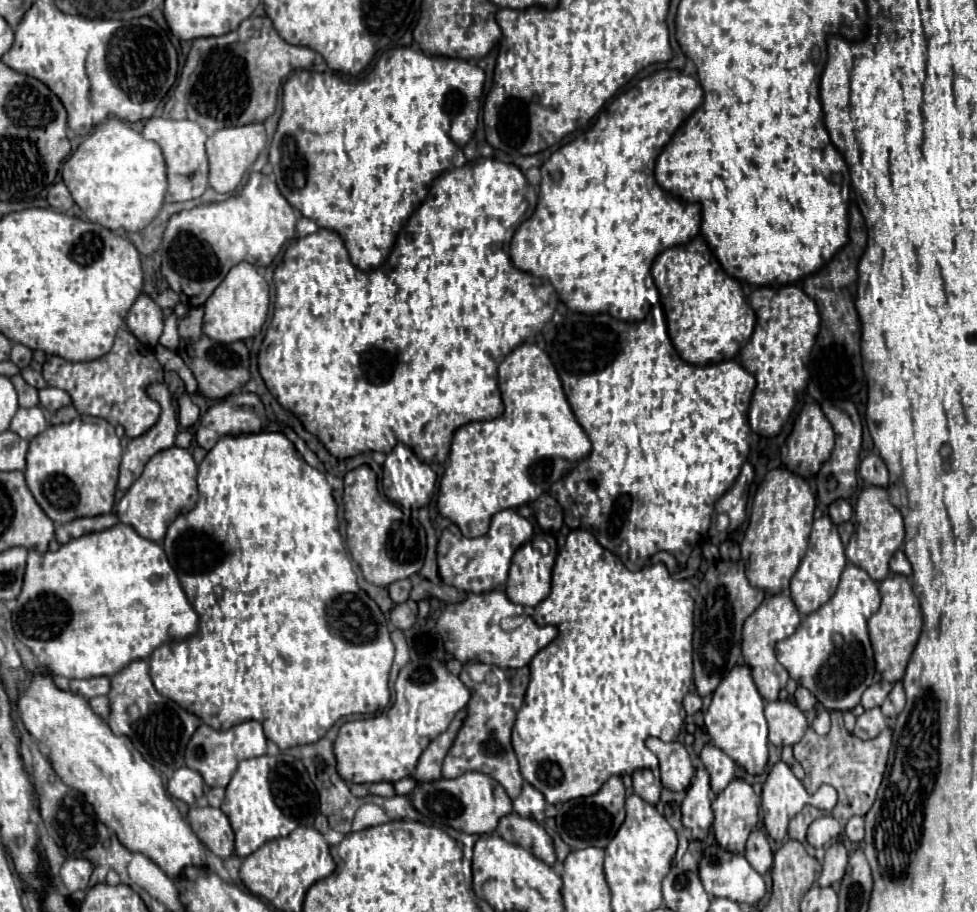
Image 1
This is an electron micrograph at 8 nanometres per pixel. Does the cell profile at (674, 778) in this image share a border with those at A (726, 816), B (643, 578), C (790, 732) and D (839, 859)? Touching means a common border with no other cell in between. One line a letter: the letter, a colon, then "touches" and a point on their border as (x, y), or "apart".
A: apart
B: touches (657, 738)
C: apart
D: apart

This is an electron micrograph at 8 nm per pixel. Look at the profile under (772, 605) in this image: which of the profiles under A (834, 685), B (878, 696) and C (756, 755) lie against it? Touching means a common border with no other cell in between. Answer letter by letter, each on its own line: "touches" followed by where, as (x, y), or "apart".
A: touches (782, 640)
B: apart
C: touches (753, 681)

